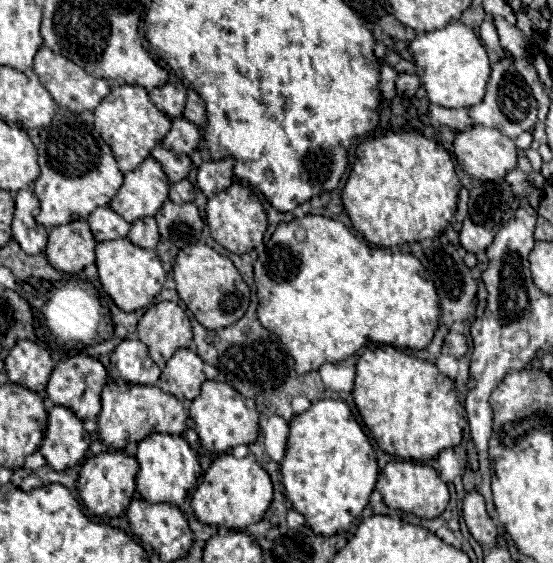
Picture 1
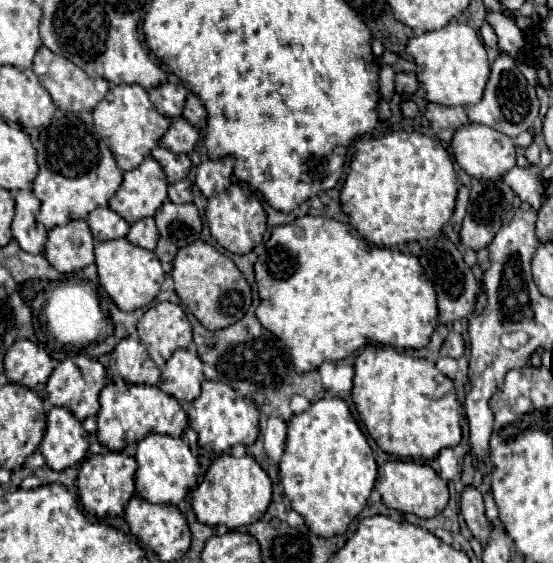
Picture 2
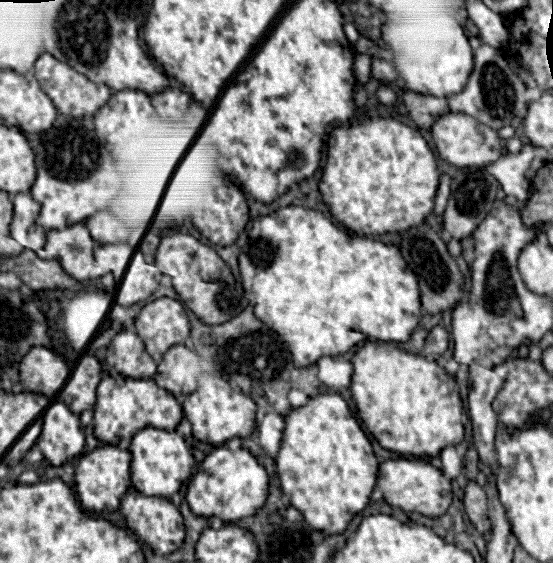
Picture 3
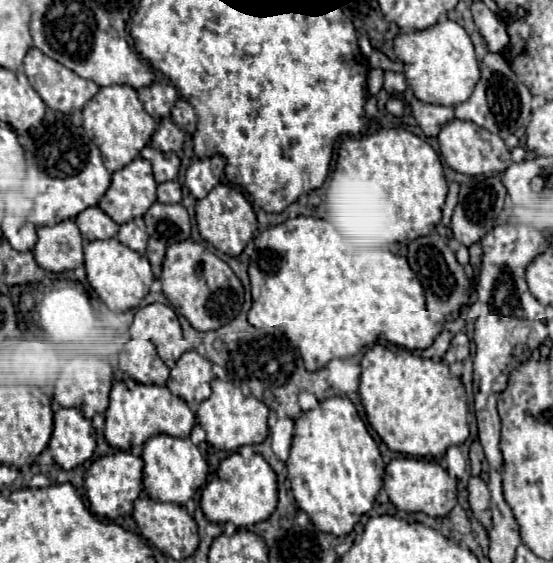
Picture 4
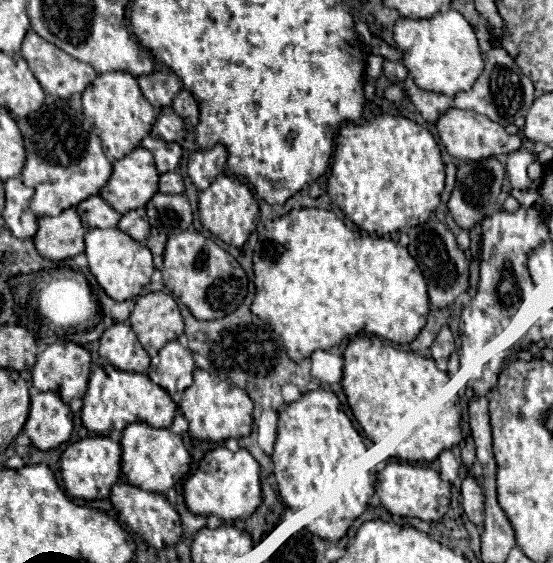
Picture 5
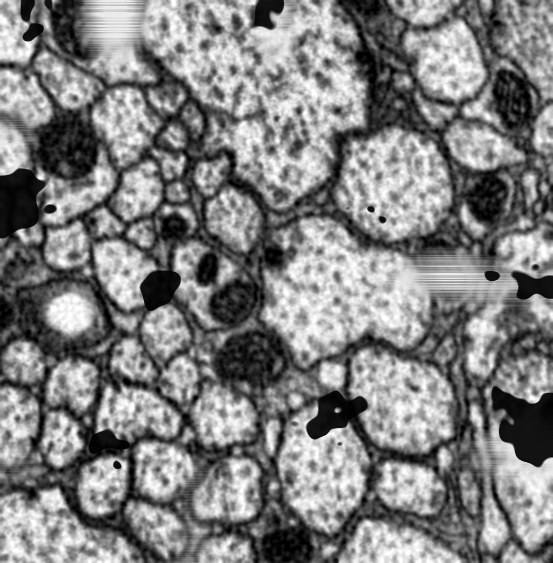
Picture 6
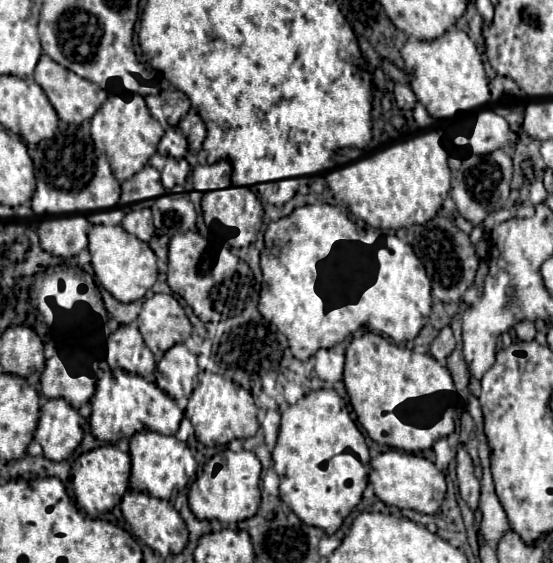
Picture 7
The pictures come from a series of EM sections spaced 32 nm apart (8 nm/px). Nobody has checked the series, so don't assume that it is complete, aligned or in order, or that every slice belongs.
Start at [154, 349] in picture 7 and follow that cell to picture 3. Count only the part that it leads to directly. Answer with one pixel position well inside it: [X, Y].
[163, 324]

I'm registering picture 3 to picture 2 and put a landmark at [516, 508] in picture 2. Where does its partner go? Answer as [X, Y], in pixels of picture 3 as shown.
[521, 508]

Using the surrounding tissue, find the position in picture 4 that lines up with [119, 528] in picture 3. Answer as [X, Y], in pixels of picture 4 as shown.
[131, 533]

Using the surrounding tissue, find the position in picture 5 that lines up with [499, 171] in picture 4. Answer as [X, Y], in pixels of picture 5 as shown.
[498, 156]

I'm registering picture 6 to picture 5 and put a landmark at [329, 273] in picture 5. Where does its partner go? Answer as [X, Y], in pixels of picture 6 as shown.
[335, 281]

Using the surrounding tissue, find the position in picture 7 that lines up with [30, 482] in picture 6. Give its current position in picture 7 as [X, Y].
[29, 473]

